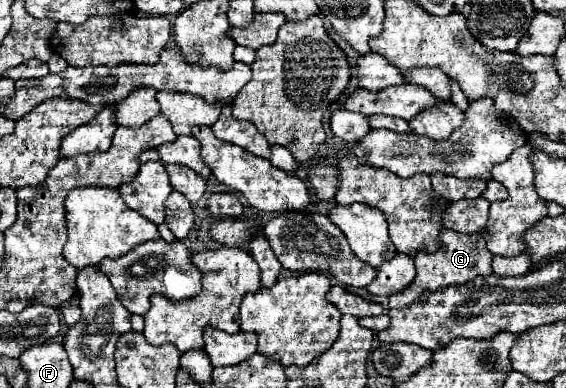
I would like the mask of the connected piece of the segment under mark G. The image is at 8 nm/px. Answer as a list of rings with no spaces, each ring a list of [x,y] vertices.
[[[444,229],[444,233],[440,233],[440,249],[436,253],[418,253],[414,257],[414,265],[418,271],[416,279],[408,289],[390,297],[390,309],[406,309],[410,303],[414,303],[422,295],[424,289],[434,291],[450,285],[464,285],[468,281],[474,281],[480,275],[482,277],[490,275],[492,273],[490,261],[492,261],[492,253],[488,253],[484,245],[484,237],[480,233],[464,235],[464,233]]]

